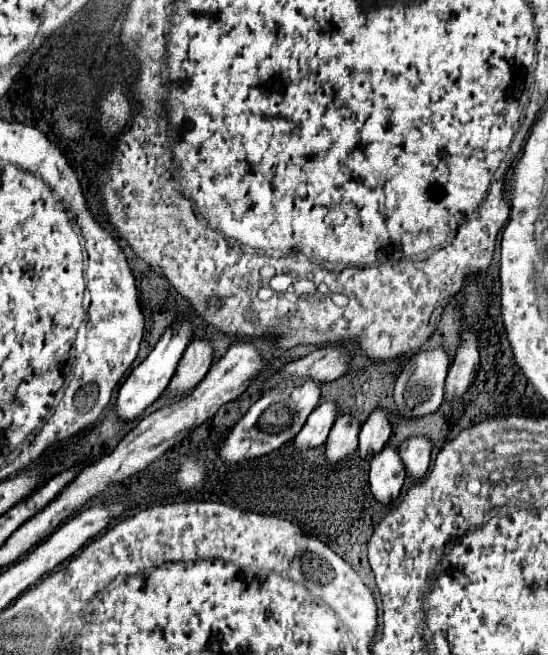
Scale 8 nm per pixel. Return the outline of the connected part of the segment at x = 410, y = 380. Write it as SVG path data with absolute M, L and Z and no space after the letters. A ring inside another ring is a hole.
M444 348L434 350L422 350L414 354L408 364L404 366L402 374L396 380L394 388L394 400L398 404L398 410L402 416L424 416L438 410L438 406L444 400L444 384L450 368L450 356Z

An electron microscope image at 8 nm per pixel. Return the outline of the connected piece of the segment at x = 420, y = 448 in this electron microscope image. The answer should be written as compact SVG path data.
M426 436L408 438L406 442L400 444L398 452L400 452L402 460L404 460L406 472L408 472L412 478L422 478L422 476L428 472L430 452L432 452L432 442L430 442L430 438L426 438Z

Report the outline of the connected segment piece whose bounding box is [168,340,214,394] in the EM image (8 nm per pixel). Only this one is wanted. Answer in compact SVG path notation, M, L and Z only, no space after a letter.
M192 340L190 348L186 348L186 356L182 356L182 364L178 364L178 372L174 374L168 390L172 394L192 390L210 370L212 356L214 348L210 340Z

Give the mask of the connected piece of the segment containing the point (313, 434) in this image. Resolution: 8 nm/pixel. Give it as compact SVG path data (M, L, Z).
M332 400L322 402L312 412L312 416L306 420L304 428L298 432L298 436L292 440L292 444L300 450L322 446L326 442L326 438L330 434L330 428L332 428L336 418L338 418L338 404L332 402Z

